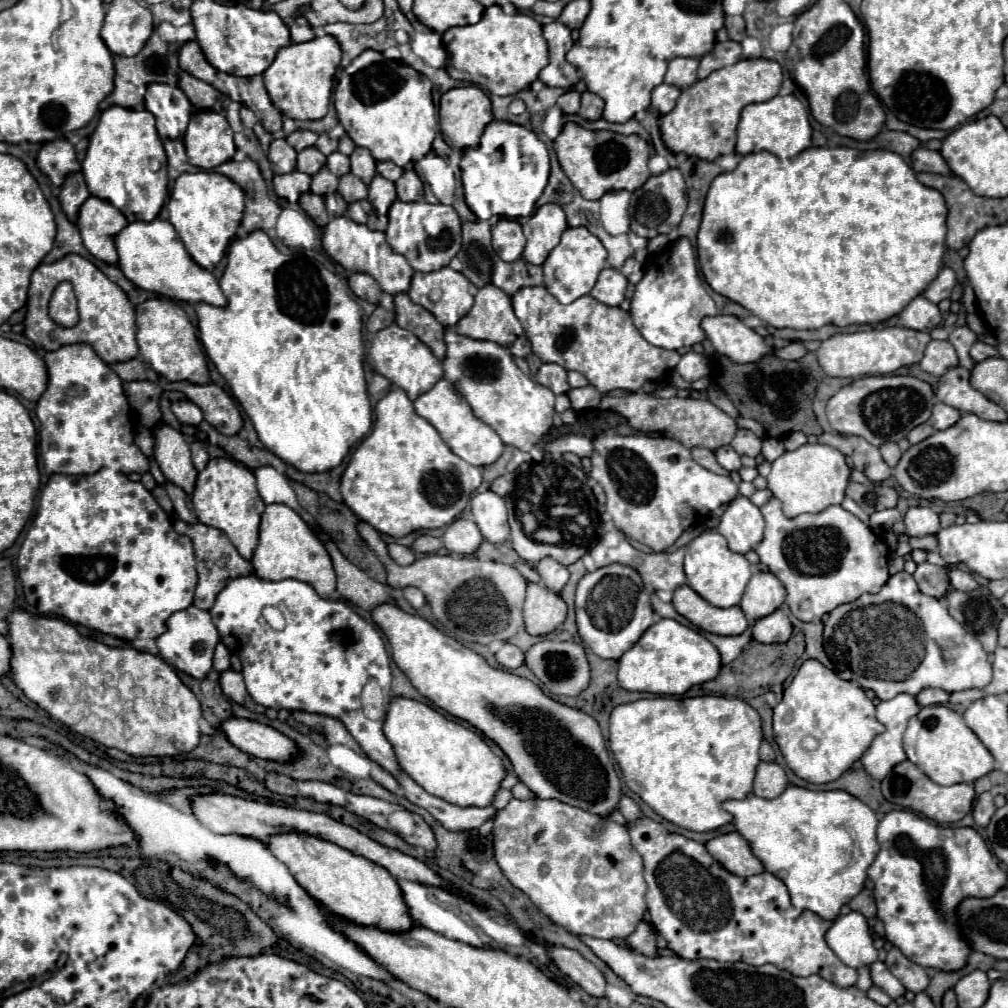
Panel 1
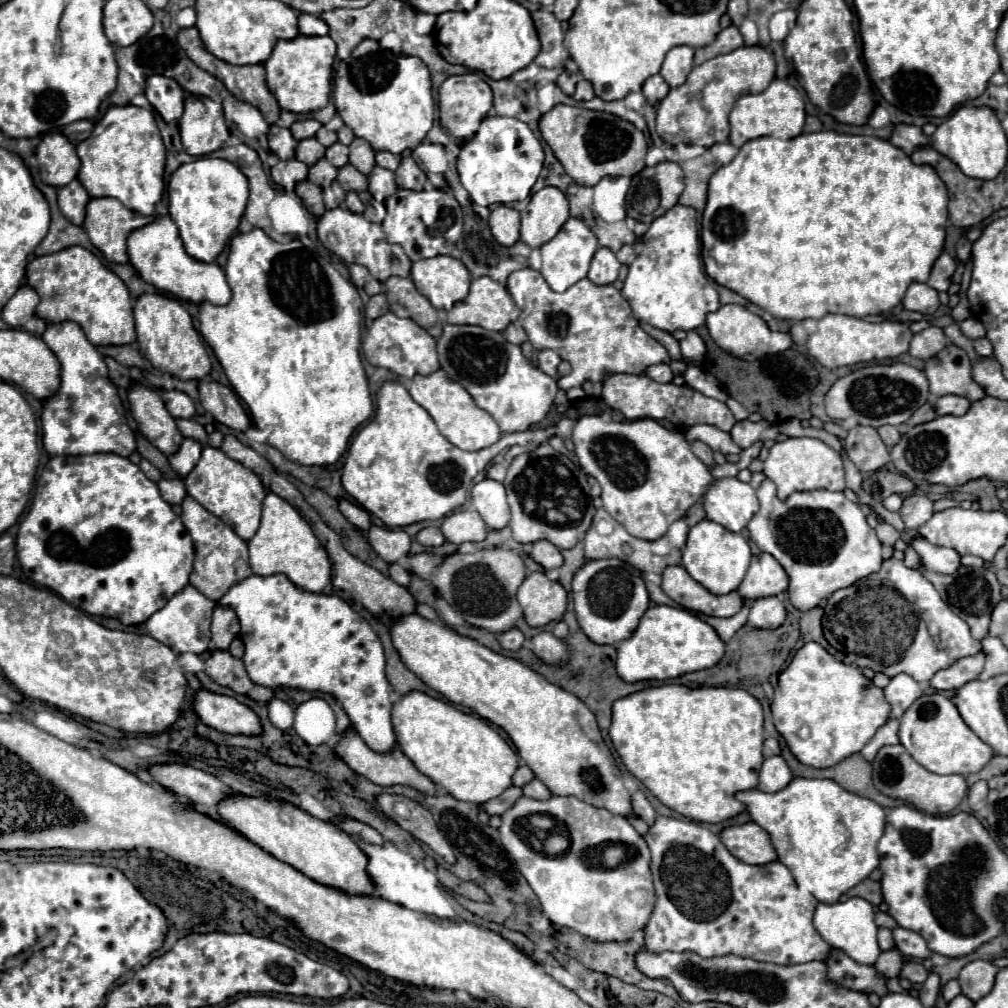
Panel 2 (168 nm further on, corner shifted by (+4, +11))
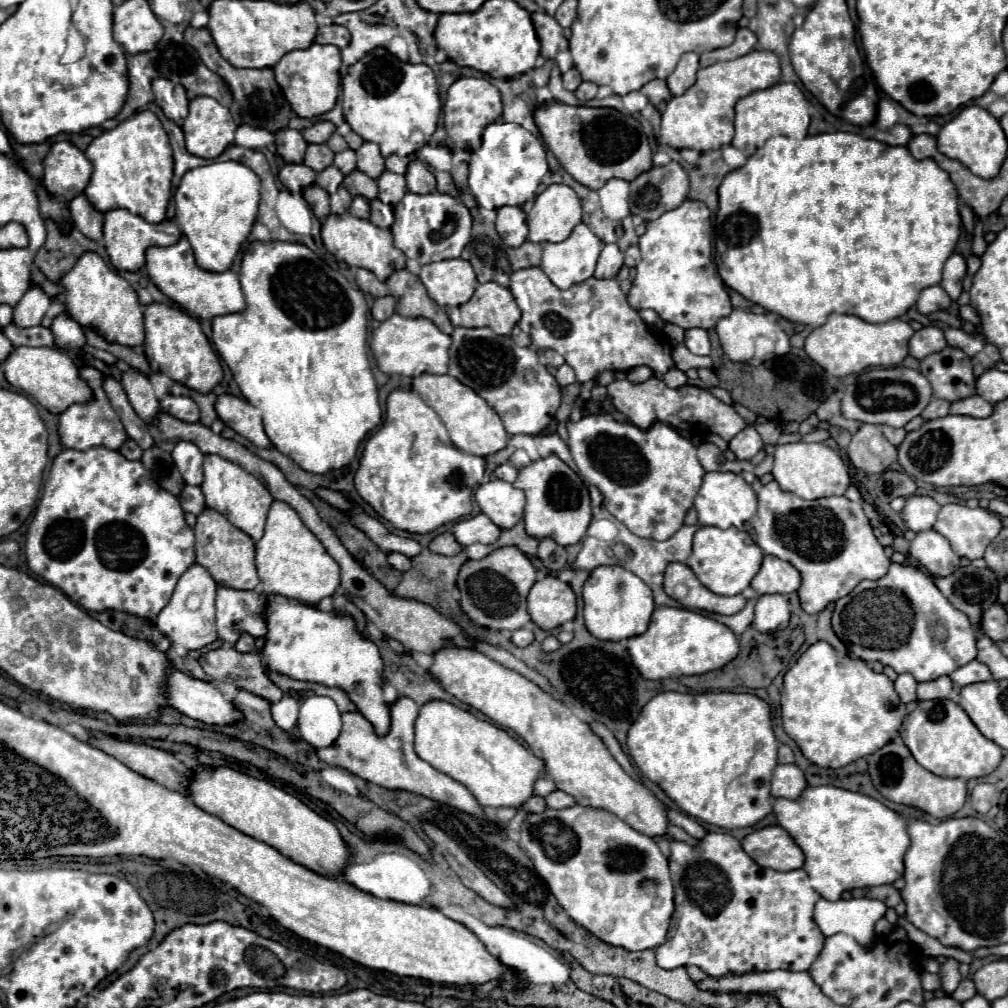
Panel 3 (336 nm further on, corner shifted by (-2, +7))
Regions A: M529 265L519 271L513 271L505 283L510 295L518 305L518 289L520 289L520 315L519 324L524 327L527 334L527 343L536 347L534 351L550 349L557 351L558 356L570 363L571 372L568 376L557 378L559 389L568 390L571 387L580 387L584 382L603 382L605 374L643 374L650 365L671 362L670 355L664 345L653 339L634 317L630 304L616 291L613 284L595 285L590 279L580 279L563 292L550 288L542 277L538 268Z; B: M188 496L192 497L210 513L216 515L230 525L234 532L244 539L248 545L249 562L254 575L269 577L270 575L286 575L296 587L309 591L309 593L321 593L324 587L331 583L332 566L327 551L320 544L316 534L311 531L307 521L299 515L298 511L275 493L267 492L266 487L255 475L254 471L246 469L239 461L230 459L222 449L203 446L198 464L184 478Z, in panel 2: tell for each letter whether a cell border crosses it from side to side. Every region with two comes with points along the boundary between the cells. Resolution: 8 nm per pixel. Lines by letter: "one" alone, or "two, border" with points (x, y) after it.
A: one
B: two, border (267, 492), (263, 498), (258, 528), (246, 541)

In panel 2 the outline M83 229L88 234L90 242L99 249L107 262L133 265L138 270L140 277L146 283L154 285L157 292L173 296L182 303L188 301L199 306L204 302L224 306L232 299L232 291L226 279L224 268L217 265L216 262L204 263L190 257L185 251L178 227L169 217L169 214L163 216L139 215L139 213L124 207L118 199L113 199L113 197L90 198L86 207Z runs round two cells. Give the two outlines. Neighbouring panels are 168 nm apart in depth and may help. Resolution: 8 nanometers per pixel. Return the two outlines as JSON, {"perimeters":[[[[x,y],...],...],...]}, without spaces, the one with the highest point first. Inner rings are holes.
{"perimeters":[[[[113,197],[90,198],[86,207],[83,229],[88,234],[90,242],[92,242],[95,248],[99,249],[107,262],[129,264],[128,237],[136,229],[140,229],[140,227],[144,227],[144,225],[148,225],[148,223],[152,223],[154,220],[155,216],[144,216],[130,211],[118,199],[113,199]]],[[[169,214],[163,216],[155,216],[155,220],[140,229],[136,229],[130,234],[127,240],[129,264],[138,270],[138,274],[146,283],[154,285],[157,292],[173,296],[182,303],[189,302],[201,305],[204,302],[212,303],[212,305],[224,306],[232,299],[232,291],[230,290],[228,280],[224,272],[224,268],[214,263],[204,263],[197,261],[186,253],[182,238],[180,237],[178,227],[169,217]]]]}

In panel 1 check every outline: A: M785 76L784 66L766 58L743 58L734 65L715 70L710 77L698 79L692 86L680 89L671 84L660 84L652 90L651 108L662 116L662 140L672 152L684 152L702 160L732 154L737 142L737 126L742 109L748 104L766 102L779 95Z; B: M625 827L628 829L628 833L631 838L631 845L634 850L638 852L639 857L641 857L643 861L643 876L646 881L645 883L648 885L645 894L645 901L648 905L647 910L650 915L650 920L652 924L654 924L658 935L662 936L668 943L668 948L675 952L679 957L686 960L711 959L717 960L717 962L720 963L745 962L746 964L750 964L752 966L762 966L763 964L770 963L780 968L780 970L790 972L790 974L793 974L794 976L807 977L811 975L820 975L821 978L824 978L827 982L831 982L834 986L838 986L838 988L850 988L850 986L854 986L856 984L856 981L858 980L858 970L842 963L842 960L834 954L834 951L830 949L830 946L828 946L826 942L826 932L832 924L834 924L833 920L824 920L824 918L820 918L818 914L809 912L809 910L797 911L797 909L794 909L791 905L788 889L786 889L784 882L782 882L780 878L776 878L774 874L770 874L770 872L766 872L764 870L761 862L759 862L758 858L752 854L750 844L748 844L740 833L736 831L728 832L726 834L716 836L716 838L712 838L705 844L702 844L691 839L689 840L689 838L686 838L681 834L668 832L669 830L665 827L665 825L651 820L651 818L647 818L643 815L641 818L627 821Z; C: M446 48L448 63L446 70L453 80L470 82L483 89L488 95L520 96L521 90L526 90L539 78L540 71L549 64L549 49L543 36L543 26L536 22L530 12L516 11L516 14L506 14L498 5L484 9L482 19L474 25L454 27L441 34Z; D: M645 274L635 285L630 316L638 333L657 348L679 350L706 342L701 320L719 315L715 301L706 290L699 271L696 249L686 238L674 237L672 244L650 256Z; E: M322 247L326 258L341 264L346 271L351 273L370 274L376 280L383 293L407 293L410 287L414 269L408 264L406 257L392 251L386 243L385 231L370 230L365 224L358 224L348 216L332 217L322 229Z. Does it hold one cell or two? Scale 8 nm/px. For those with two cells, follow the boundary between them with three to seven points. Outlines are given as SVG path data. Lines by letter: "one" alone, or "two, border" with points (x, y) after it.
A: two, border (681, 89), (673, 108), (664, 114)
B: two, border (705, 844), (706, 851), (731, 873), (747, 876), (764, 871)
C: one
D: one
E: one

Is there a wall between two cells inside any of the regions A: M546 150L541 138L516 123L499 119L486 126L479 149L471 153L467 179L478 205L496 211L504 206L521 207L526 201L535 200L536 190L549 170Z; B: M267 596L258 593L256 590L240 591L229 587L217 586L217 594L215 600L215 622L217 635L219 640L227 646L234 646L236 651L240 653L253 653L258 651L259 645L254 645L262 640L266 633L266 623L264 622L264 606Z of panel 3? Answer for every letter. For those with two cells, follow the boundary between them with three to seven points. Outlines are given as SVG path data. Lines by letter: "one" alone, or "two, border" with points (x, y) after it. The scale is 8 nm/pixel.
A: one
B: two, border (259, 639), (244, 632), (233, 645)

